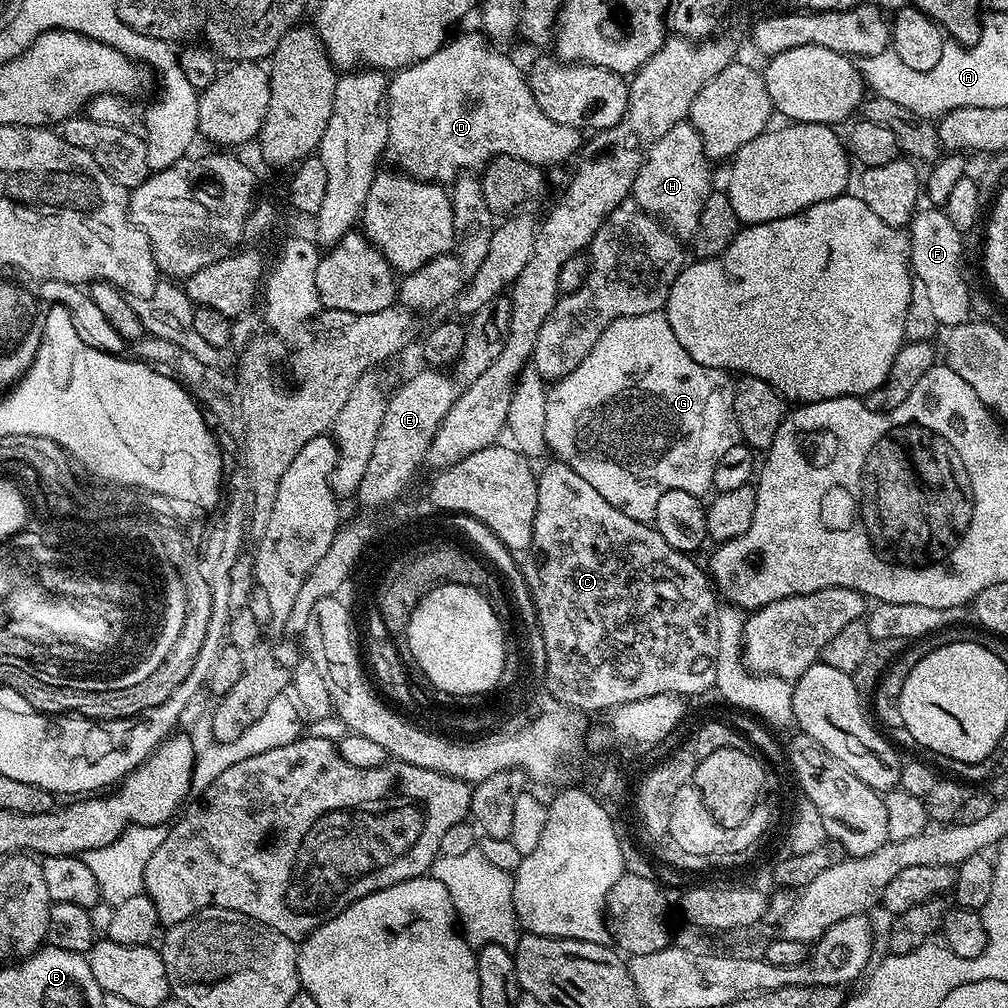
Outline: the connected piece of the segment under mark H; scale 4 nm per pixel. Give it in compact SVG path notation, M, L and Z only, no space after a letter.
M691 122L676 124L670 130L659 133L646 152L636 180L632 183L631 199L635 200L648 215L655 216L668 231L681 238L696 235L706 198L714 190L708 169L710 163L698 130Z

